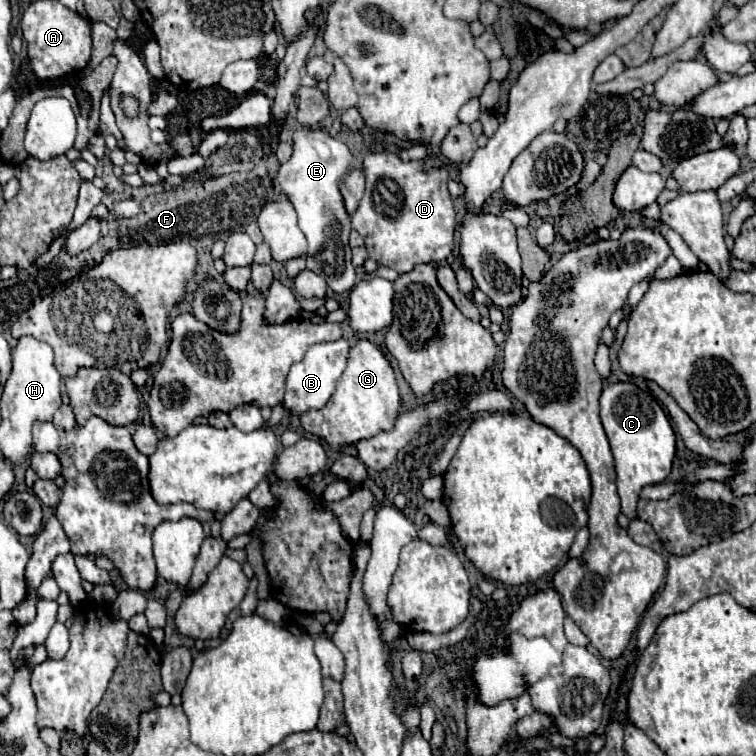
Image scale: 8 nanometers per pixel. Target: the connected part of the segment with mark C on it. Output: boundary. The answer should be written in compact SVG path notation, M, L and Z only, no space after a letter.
M617 382L603 388L601 422L615 458L621 512L633 520L641 488L647 484L661 484L671 474L675 458L675 432L657 398L633 382Z

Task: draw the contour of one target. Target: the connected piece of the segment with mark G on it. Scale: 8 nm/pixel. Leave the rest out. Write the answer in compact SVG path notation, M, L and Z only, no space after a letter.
M361 338L351 350L347 368L337 382L337 390L323 410L307 410L301 414L301 426L307 434L319 436L333 450L341 450L345 444L371 438L381 430L391 430L399 416L401 394L393 366L389 358L367 338Z

